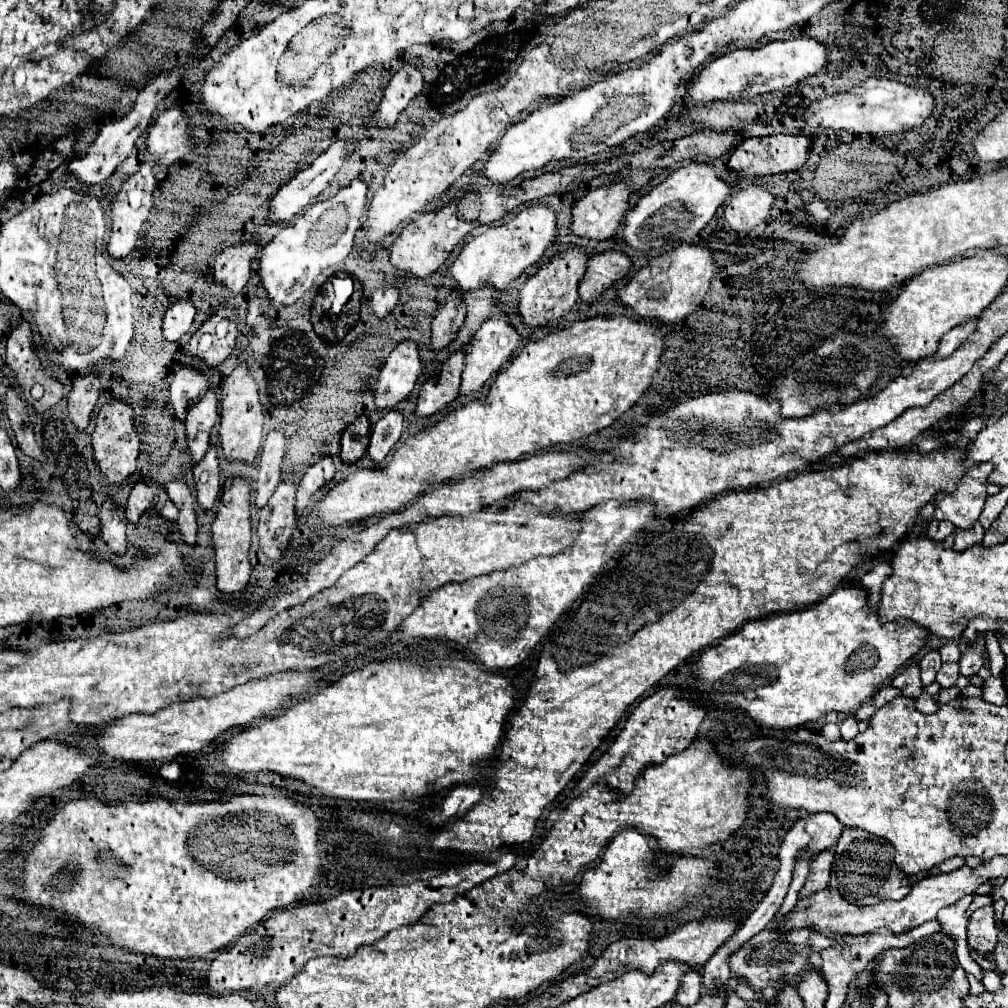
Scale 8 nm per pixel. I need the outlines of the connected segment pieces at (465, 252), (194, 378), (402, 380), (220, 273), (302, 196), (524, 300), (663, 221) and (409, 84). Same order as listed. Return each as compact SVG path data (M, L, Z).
M543 205L525 207L505 225L489 227L485 233L473 237L449 267L453 287L461 293L479 287L493 287L495 291L507 291L511 281L517 279L529 265L537 263L555 237L555 213Z
M183 365L175 371L173 383L169 387L169 397L171 397L171 405L175 409L175 415L185 423L185 417L189 413L189 409L207 393L207 377L205 373L197 371L195 367Z
M411 341L399 343L393 349L393 353L387 357L387 361L383 363L383 367L379 371L379 377L377 377L377 383L375 383L375 409L377 411L381 411L381 409L393 409L399 401L407 399L409 393L415 387L417 377L421 375L421 367L423 367L423 361L419 359L417 345L411 343Z
M245 241L241 245L233 245L215 259L213 267L213 281L229 289L233 295L241 293L245 287L249 275L251 275L251 263L261 247L257 243Z
M339 141L339 149L333 149L333 145L323 153L319 155L313 165L309 165L307 169L299 171L291 181L287 181L269 201L269 213L267 213L267 221L269 223L283 223L283 221L289 221L293 215L297 215L305 205L309 205L321 191L327 189L331 177L339 171L339 167L343 165L345 157L355 149L355 143L345 143L345 141Z
M569 247L561 255L553 257L547 265L543 265L533 277L527 279L527 283L519 291L519 299L517 299L517 311L527 327L531 327L531 329L545 327L551 321L561 319L567 311L571 311L571 307L577 299L577 285L579 285L579 279L583 277L585 263L587 263L585 251L579 247Z
M689 163L675 169L663 183L645 193L637 205L625 215L623 241L635 251L661 249L671 241L681 243L695 237L717 213L729 195L729 185L717 179L711 165Z
M403 65L403 69L399 69L385 87L377 111L371 113L363 125L377 129L393 127L397 115L409 105L409 101L415 95L421 93L421 89L423 89L421 71L417 71L411 65Z

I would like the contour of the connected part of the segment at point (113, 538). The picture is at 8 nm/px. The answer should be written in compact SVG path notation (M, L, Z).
M107 501L101 507L99 519L101 519L101 537L107 543L107 547L115 555L125 555L125 551L127 551L127 537L125 537L127 519L125 519L125 511L123 509L115 509Z

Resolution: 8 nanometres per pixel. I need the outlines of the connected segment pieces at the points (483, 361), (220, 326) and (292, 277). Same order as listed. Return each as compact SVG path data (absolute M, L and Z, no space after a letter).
M507 313L497 315L487 319L479 331L473 335L473 339L465 345L465 367L461 373L461 385L459 385L459 395L473 395L479 393L479 389L487 383L487 379L501 369L503 363L509 361L511 353L517 349L519 345L519 333L507 323Z
M219 307L219 311L209 317L191 337L189 355L201 359L209 369L223 363L237 339L237 309Z
M355 179L349 187L341 189L335 197L315 203L305 209L291 227L283 227L259 253L257 275L261 277L261 287L267 293L269 307L289 307L299 297L303 297L317 275L331 265L337 265L351 253L351 225L361 225L361 213L367 199L367 185Z

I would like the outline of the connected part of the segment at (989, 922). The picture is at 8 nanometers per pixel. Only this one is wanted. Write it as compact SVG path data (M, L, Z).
M993 905L977 909L971 915L969 927L967 927L967 941L981 957L989 955L995 949L997 927L993 921Z

